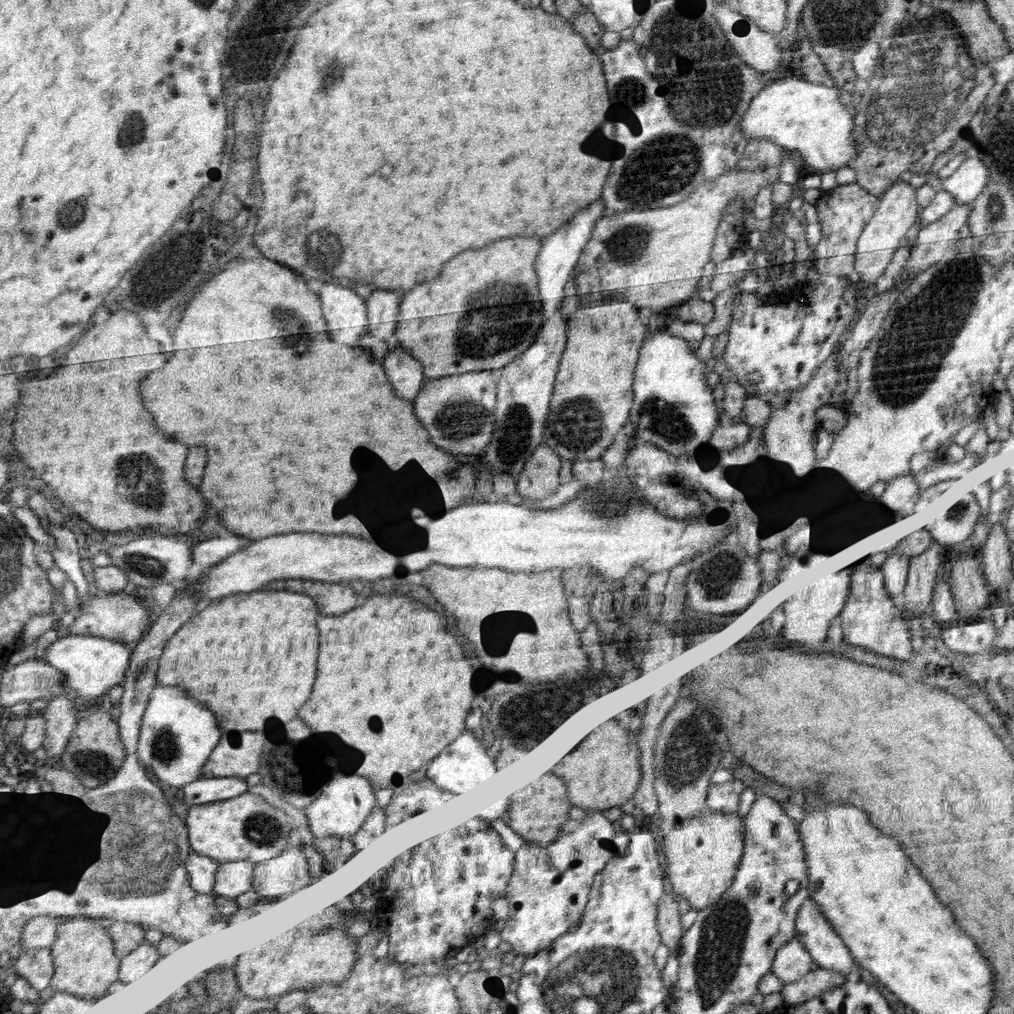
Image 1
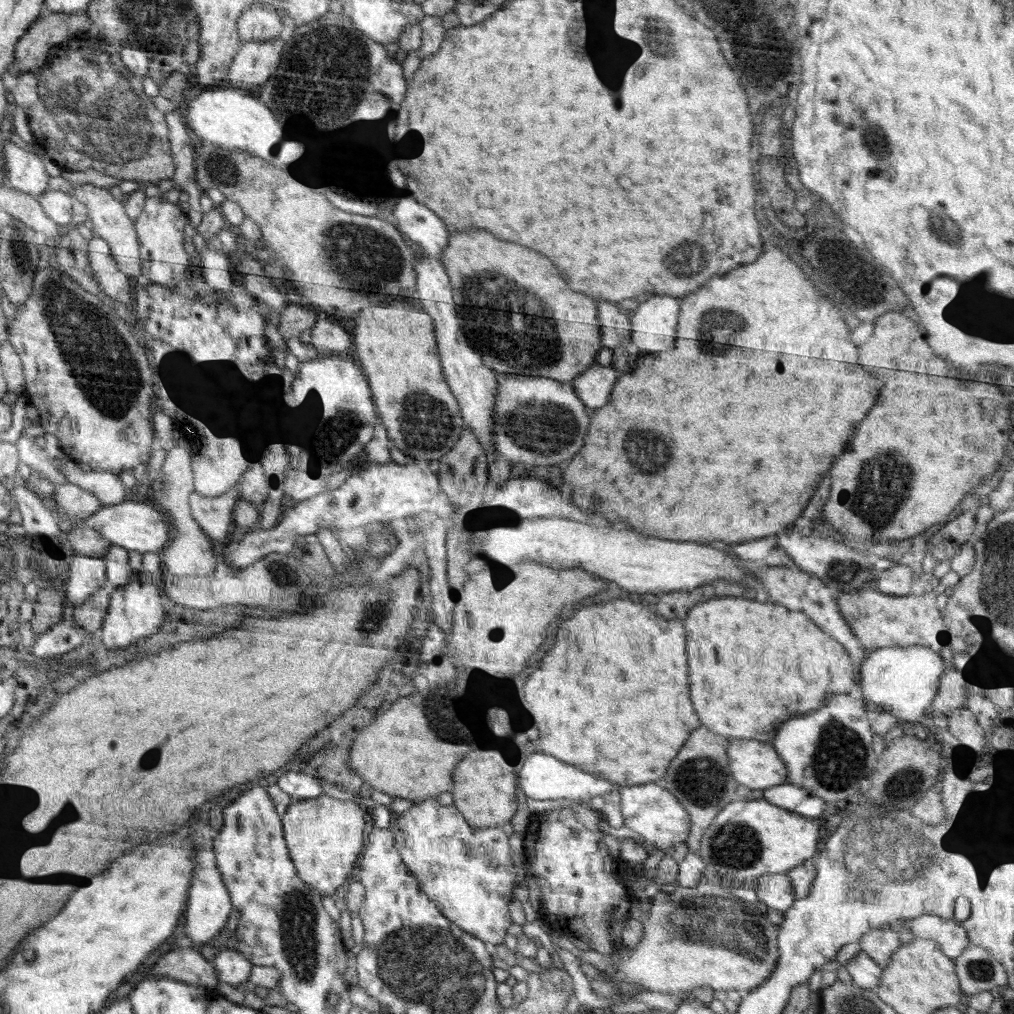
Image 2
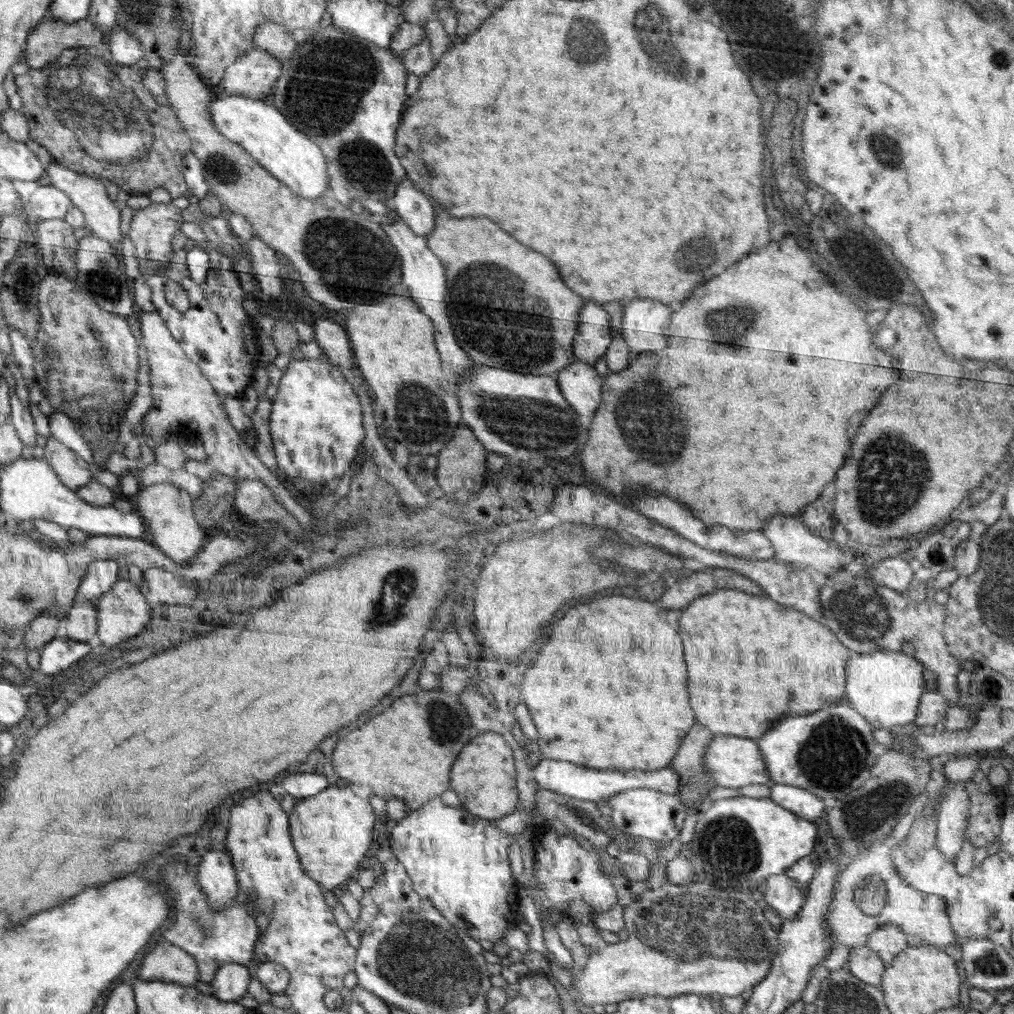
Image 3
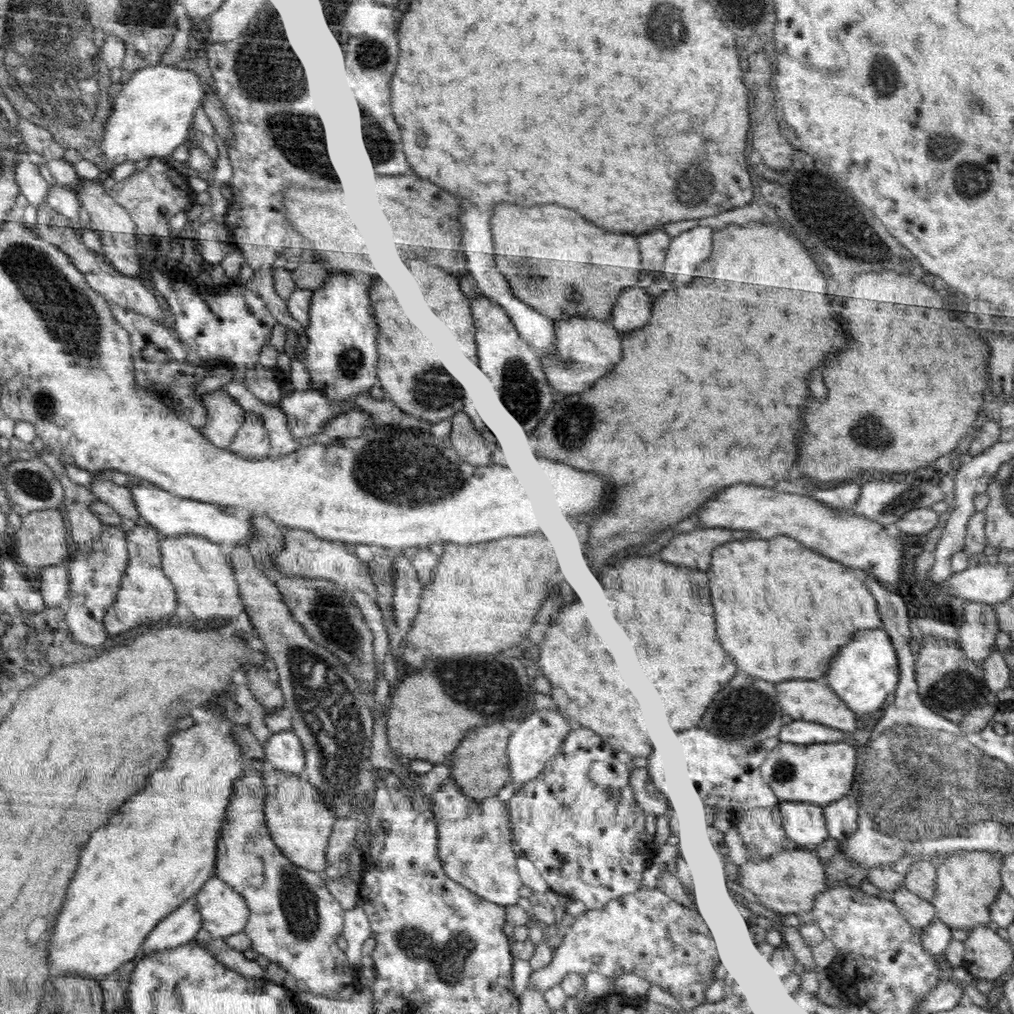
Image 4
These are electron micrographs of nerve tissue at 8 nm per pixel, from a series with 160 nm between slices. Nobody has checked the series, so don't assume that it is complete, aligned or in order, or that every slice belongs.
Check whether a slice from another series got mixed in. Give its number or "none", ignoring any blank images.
none

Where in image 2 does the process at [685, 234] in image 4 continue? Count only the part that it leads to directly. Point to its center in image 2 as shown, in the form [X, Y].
[654, 324]

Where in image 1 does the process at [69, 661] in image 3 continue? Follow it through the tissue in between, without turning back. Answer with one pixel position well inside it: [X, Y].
[974, 636]

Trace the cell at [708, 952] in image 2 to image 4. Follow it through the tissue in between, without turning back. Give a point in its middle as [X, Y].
[787, 883]

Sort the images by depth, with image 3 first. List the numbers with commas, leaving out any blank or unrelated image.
3, 2, 1, 4

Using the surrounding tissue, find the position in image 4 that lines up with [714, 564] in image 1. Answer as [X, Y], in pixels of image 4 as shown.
[291, 533]

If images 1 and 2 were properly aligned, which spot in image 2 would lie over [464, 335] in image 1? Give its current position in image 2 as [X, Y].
[545, 341]

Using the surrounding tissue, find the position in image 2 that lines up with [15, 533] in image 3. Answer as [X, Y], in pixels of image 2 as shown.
[15, 533]

